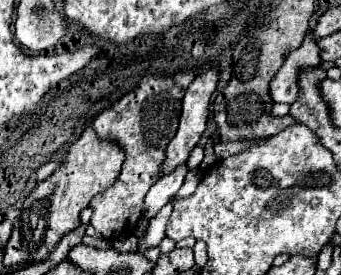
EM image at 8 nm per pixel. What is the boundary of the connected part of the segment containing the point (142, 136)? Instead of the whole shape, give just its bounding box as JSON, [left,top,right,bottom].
[90,72,194,240]

